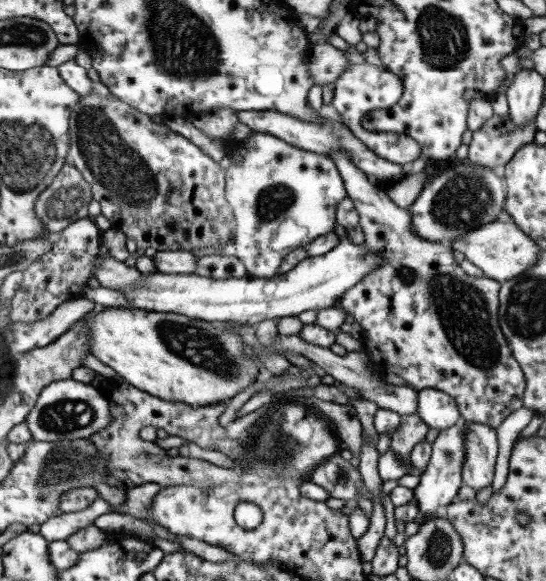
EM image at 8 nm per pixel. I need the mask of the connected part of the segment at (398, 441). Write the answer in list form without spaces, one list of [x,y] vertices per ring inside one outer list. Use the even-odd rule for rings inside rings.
[[[417,415],[400,416],[400,427],[392,434],[390,449],[404,461],[410,463],[414,446],[425,440],[430,428]]]

